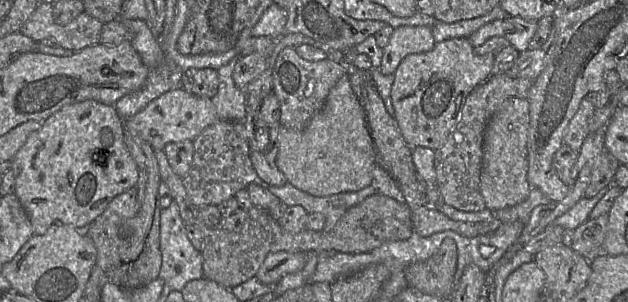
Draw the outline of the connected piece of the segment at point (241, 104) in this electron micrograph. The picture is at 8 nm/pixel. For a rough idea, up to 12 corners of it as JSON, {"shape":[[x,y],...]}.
{"shape":[[240,57],[217,69],[219,119],[243,121],[246,94],[233,80]]}

